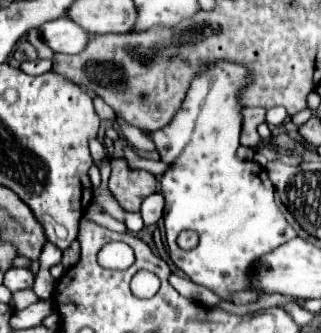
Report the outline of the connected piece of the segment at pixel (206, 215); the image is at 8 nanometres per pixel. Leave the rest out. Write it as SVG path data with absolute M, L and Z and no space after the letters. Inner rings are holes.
M212 61L204 65L204 71L196 73L188 87L188 99L181 105L174 119L162 131L144 131L148 139L156 145L160 159L172 163L172 171L166 171L160 185L166 197L164 207L164 223L166 223L166 239L170 247L170 259L198 285L204 285L218 293L224 299L232 299L234 291L252 289L250 273L254 261L264 253L270 253L284 241L296 237L296 231L288 225L288 221L276 203L274 203L274 185L270 183L266 171L256 162L240 161L236 157L236 149L240 145L242 131L242 101L240 93L248 85L250 71L232 61ZM184 229L194 229L200 235L198 247L184 251L176 245L176 237Z

